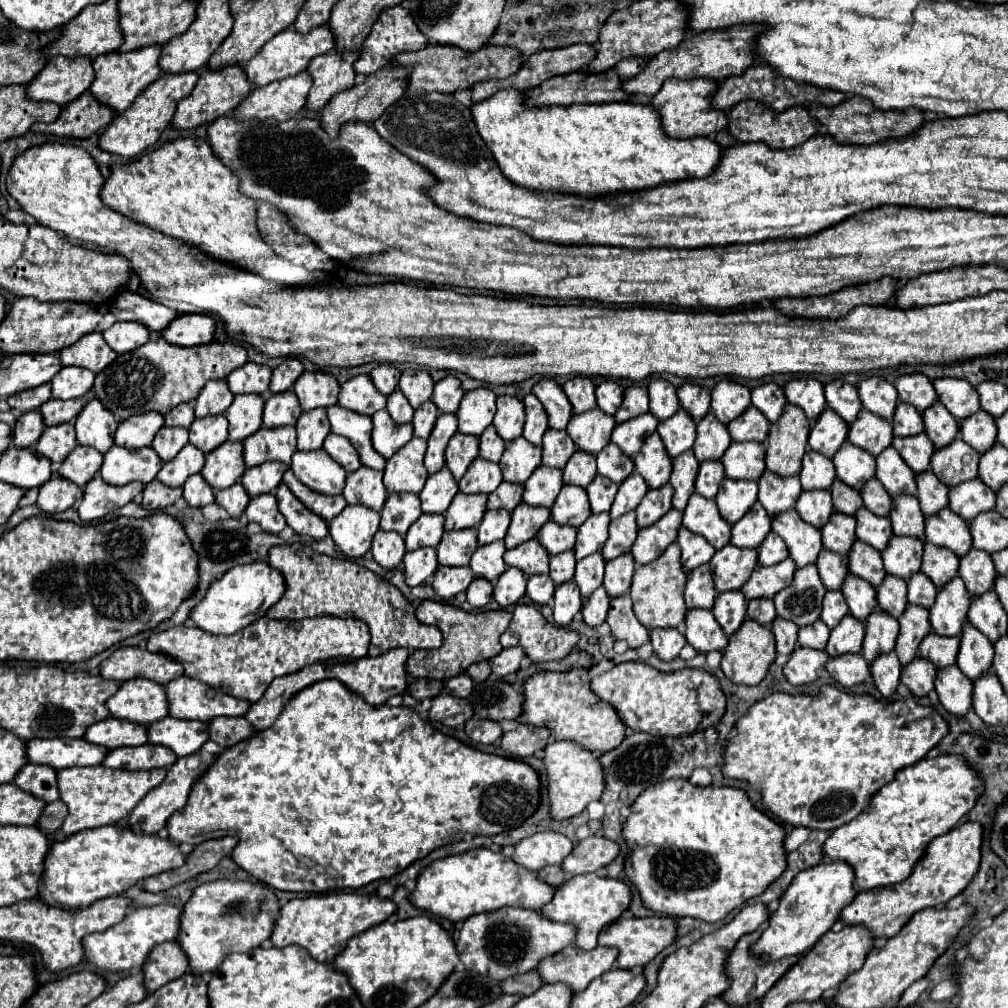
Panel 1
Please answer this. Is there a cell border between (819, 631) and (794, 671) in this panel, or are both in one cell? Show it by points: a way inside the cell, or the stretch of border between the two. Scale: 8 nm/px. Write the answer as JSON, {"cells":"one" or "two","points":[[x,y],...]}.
{"cells":"two","points":[[798,646],[816,650],[825,650]]}

